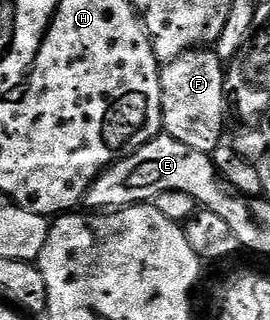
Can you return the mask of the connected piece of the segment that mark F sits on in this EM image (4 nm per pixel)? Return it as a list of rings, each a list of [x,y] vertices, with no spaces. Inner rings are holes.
[[[207,47],[192,48],[189,52],[178,54],[174,62],[163,65],[160,70],[160,93],[162,94],[162,132],[163,135],[190,146],[190,150],[211,154],[225,139],[224,119],[230,116],[228,91],[224,85],[225,61],[215,50]]]

